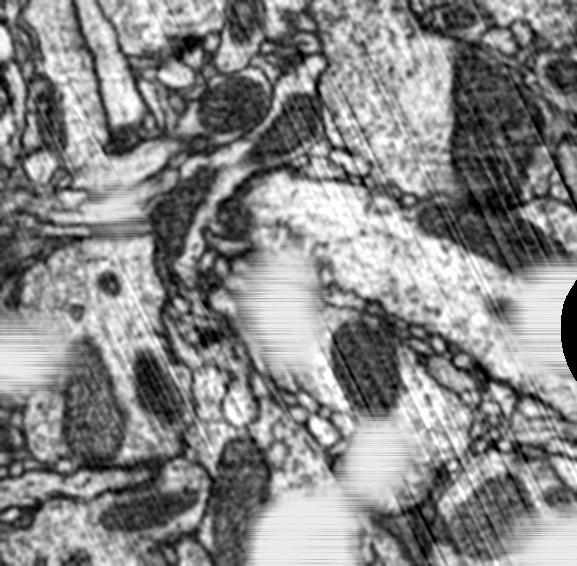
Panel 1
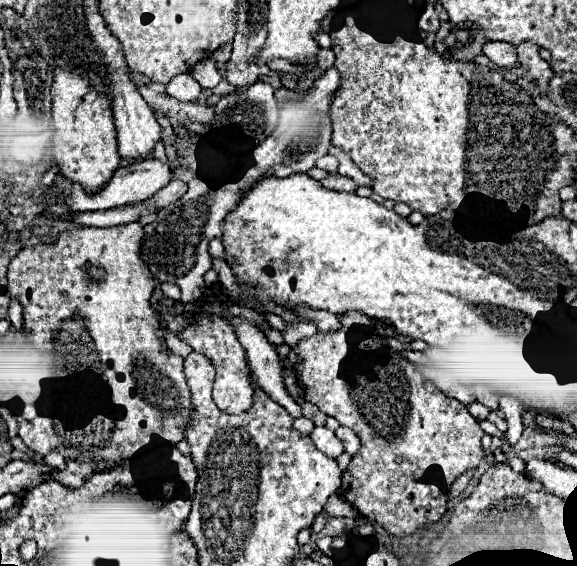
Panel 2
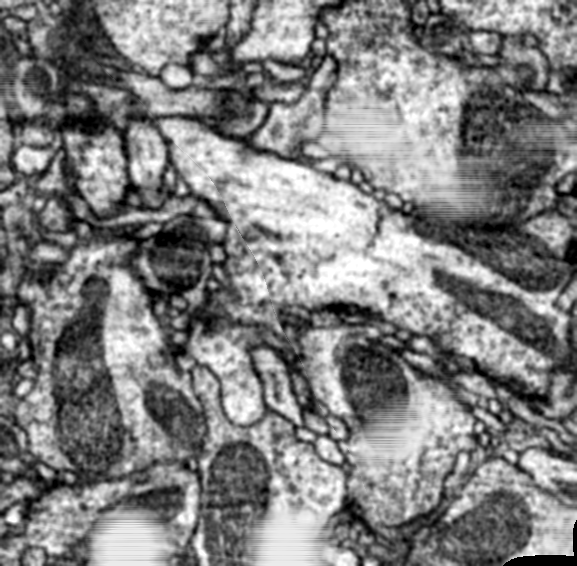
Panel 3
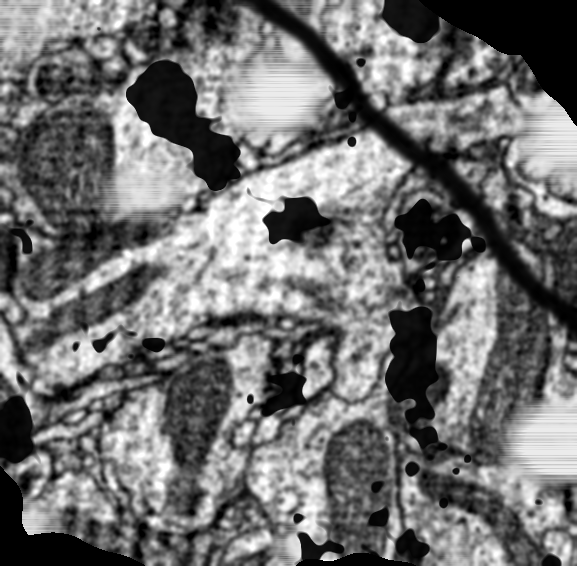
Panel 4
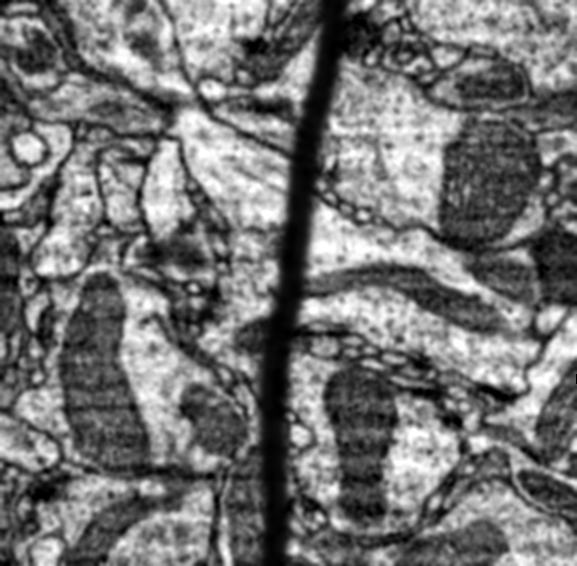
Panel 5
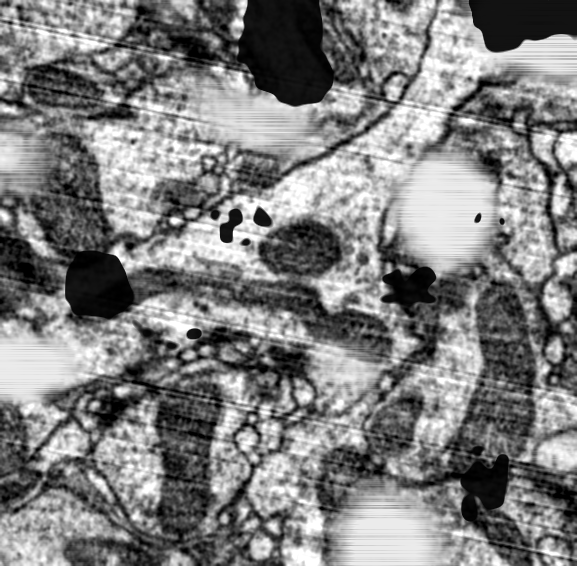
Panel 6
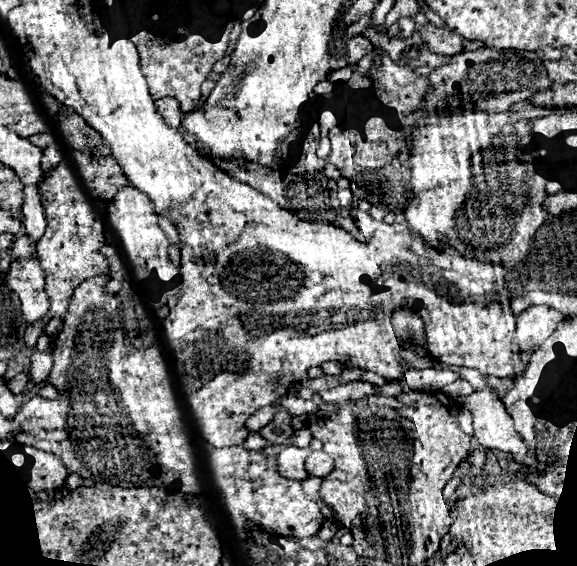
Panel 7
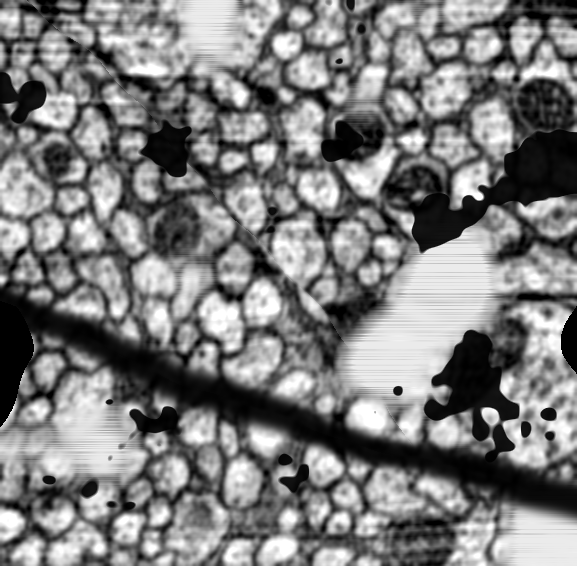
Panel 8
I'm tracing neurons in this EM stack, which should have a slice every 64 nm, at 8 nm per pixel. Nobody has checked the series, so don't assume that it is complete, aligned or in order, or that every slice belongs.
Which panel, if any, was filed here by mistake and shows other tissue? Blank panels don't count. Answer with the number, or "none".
8

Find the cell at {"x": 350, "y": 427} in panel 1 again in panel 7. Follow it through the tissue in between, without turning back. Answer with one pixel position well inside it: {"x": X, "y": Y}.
{"x": 320, "y": 464}

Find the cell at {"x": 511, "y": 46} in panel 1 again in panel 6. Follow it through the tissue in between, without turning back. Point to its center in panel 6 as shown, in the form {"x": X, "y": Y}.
{"x": 110, "y": 60}

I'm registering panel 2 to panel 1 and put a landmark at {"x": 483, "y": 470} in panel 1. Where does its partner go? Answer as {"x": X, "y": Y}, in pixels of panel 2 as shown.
{"x": 493, "y": 484}

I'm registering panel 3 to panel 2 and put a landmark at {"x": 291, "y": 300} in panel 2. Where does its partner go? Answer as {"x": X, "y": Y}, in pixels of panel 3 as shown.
{"x": 284, "y": 289}

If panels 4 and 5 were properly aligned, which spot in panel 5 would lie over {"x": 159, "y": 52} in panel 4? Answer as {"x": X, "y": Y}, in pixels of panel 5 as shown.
{"x": 399, "y": 62}

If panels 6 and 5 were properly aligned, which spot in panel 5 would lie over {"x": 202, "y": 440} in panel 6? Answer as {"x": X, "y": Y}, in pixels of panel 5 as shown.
{"x": 345, "y": 438}

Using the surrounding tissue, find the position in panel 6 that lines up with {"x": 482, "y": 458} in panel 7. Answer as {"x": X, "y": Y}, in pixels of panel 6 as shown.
{"x": 78, "y": 471}

